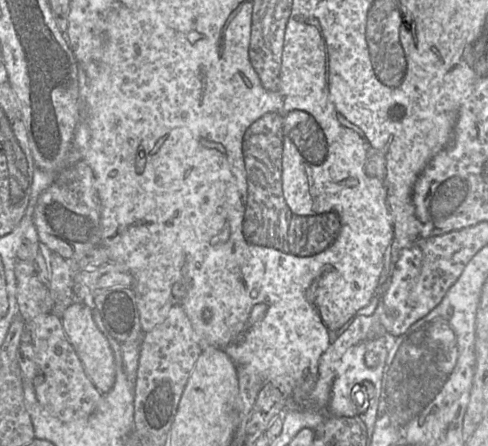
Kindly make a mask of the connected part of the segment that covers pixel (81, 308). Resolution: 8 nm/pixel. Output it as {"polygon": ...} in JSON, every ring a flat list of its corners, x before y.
{"polygon":[[75,303,62,314,61,321,65,334,73,346,84,372,101,393,108,393,115,383,115,363,108,341,97,328,90,307,86,303]]}

